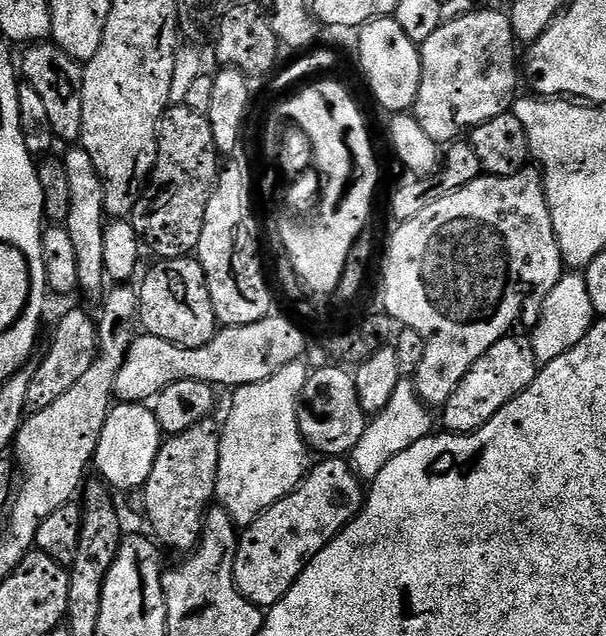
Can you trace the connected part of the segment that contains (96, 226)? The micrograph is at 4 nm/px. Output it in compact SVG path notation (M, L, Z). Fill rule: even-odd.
M83 146L70 148L68 155L62 156L65 173L69 176L69 217L65 224L69 238L73 241L77 252L77 281L82 294L102 296L108 282L105 269L105 193L103 182L93 165L93 157Z

